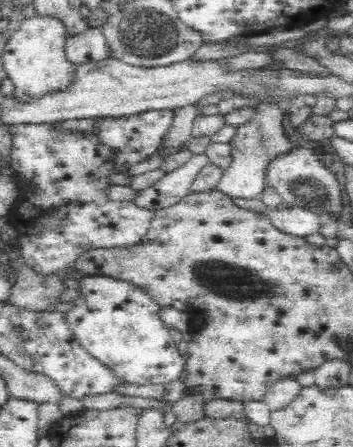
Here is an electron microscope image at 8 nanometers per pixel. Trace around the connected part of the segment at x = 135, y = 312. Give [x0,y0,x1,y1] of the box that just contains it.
[63,276,185,385]

